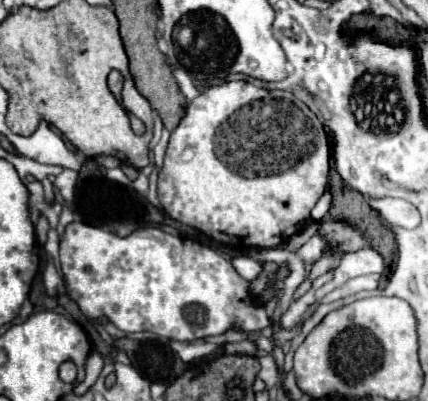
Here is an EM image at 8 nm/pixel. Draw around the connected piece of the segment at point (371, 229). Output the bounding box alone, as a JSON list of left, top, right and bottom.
[330,172,398,290]

